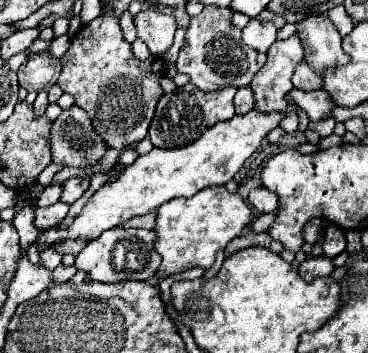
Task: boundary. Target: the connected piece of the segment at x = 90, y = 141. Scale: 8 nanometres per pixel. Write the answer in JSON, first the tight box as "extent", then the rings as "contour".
{"extent":[51,105,109,169],"contour":[[[73,105],[63,111],[51,127],[51,157],[63,167],[89,169],[101,161],[109,147],[93,131],[89,115]]]}

